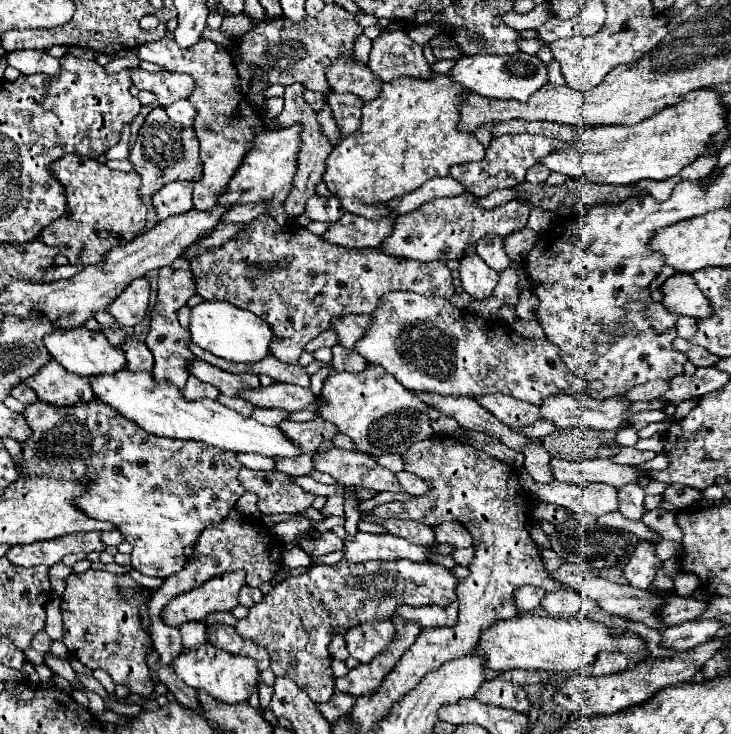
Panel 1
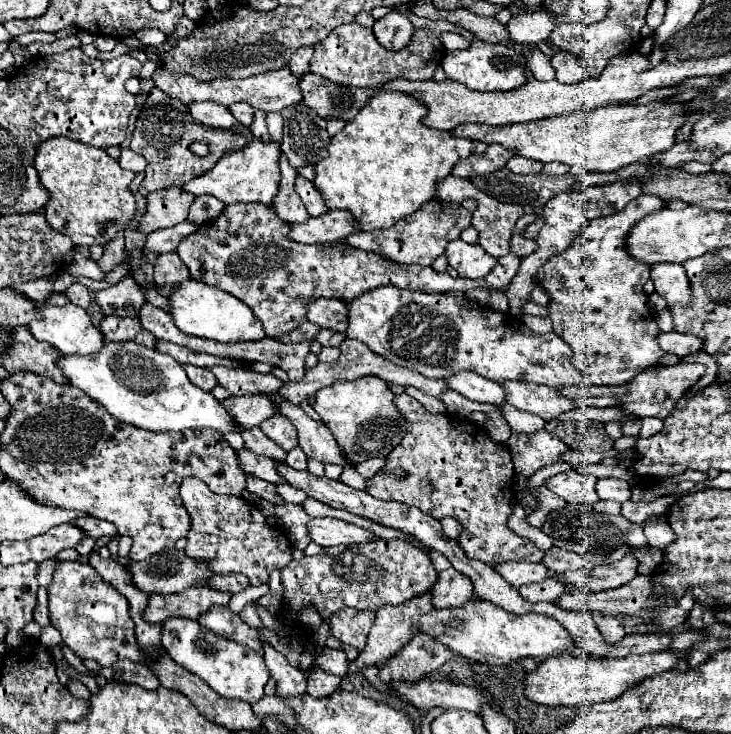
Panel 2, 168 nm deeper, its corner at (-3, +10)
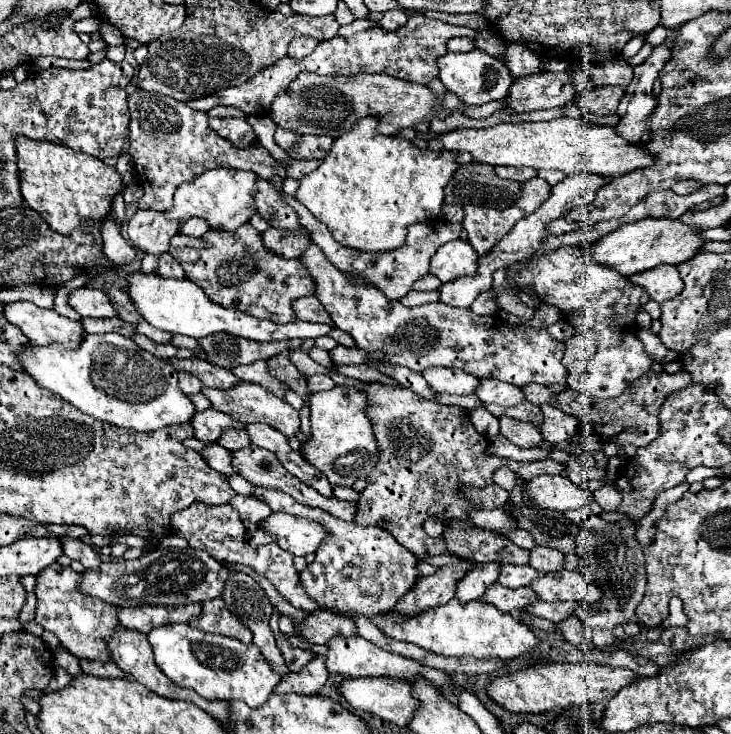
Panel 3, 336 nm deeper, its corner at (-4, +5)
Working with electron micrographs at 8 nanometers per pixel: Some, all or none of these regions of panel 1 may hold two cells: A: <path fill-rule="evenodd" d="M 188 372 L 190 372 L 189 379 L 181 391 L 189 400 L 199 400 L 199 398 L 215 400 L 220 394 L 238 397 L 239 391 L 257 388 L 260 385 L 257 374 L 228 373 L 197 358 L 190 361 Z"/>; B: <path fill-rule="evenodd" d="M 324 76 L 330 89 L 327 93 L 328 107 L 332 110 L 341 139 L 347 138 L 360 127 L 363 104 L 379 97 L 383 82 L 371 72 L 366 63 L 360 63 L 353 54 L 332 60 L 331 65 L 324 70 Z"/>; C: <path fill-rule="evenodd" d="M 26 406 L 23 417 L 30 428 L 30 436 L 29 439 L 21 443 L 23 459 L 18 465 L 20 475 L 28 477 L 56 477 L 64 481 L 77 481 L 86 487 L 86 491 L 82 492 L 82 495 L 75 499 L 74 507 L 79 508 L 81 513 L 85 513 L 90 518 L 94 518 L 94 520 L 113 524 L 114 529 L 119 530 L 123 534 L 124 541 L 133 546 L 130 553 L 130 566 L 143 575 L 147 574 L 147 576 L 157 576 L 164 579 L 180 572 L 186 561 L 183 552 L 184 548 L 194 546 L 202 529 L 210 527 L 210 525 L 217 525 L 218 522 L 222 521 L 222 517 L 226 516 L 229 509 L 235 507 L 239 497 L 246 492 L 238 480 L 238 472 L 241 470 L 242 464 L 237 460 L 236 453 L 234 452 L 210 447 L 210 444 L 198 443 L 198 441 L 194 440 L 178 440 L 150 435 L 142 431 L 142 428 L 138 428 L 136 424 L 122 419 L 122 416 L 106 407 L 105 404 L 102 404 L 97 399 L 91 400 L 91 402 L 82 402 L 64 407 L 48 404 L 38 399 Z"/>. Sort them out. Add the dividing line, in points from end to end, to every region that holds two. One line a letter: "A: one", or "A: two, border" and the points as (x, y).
A: two, border (189, 375), (214, 385), (220, 393)
B: two, border (330, 91), (337, 91), (341, 94), (348, 92), (356, 95), (363, 103)
C: one

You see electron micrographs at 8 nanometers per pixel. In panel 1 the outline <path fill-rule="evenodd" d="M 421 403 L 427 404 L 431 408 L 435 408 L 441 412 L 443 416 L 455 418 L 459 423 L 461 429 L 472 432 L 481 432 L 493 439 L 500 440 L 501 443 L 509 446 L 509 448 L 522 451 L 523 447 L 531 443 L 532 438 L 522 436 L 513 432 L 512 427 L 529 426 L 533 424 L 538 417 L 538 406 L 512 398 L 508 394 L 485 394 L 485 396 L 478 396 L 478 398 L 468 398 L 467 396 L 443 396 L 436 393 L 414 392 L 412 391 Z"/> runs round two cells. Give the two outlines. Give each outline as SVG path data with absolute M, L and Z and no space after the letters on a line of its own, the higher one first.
M414 392L421 403L427 404L441 412L443 416L455 418L461 429L472 432L481 432L493 439L500 440L501 443L509 448L522 451L523 447L531 443L532 438L522 436L513 432L512 427L505 425L495 416L490 415L485 408L473 398L467 396L443 396L436 393Z
M485 394L474 398L490 415L509 427L529 426L538 417L538 406L512 398L508 394Z

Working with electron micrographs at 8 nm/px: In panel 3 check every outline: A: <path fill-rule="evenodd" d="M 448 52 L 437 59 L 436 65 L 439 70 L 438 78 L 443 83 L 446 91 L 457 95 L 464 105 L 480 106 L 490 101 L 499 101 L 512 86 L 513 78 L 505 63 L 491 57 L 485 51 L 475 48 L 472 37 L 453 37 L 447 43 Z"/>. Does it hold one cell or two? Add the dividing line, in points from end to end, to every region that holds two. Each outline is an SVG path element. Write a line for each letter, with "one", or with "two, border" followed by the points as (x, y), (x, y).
A: two, border (475, 48), (466, 52), (448, 52)

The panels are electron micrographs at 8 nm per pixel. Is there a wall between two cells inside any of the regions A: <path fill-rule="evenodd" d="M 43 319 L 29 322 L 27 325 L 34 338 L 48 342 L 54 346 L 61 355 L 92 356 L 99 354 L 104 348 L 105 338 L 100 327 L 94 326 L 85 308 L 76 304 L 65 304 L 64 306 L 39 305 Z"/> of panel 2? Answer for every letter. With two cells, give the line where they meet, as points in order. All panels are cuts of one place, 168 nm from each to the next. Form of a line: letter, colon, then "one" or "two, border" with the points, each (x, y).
A: one

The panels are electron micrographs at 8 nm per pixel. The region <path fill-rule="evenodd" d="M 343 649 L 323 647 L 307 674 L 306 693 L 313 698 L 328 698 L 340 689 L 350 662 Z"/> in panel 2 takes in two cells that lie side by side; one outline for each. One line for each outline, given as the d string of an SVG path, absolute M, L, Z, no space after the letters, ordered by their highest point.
M323 647L321 654L315 658L314 665L324 670L324 672L336 676L344 677L350 662L343 649L331 649Z
M312 665L306 678L306 693L313 698L328 698L329 695L340 689L342 679L341 676L328 674L318 666Z

